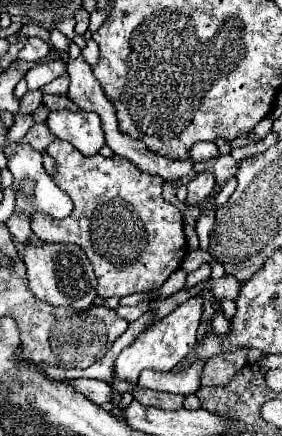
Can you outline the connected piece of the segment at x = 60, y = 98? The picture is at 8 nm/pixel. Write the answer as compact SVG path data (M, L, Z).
M44 95L44 101L42 101L50 111L60 111L60 109L68 109L68 111L80 111L80 107L70 101L68 97L64 95Z

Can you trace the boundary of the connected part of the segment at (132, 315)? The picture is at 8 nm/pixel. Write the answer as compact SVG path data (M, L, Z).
M148 301L140 303L140 305L136 305L136 307L122 307L122 305L120 305L120 307L114 309L114 311L116 311L116 315L120 315L122 319L128 319L128 321L132 323L132 321L136 321L138 317L142 317L146 309L148 309Z

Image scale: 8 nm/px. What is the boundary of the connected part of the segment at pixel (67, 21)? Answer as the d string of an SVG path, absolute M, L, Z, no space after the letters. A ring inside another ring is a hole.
M73 17L60 18L56 21L56 28L68 39L72 40L75 34L75 20Z

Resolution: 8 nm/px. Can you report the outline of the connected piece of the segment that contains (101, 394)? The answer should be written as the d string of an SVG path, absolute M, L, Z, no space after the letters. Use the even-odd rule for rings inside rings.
M64 379L66 385L72 385L76 393L82 393L86 399L90 399L96 405L102 405L112 399L112 389L98 379Z

